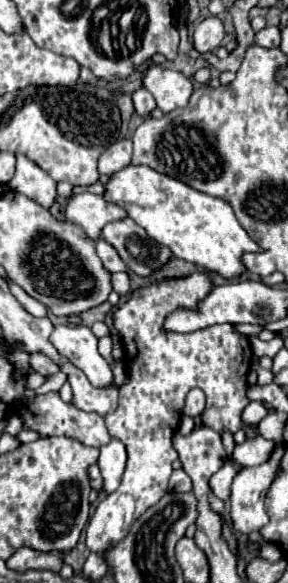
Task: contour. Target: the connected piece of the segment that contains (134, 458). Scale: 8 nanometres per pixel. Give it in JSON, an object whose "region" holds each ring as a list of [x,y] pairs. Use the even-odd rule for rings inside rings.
{"region":[[[194,271],[186,277],[162,279],[138,287],[112,311],[114,329],[124,347],[122,363],[128,373],[128,383],[120,387],[116,411],[106,415],[106,427],[112,437],[126,445],[128,463],[120,487],[100,501],[86,527],[88,549],[102,557],[128,535],[133,522],[148,507],[156,505],[166,495],[172,463],[178,459],[172,437],[178,431],[184,399],[192,387],[200,387],[206,395],[206,411],[202,413],[202,423],[206,427],[220,435],[226,431],[244,431],[246,437],[258,435],[258,429],[242,419],[242,411],[250,403],[246,395],[246,375],[254,357],[248,337],[234,331],[234,325],[230,323],[192,333],[164,331],[164,319],[176,311],[176,307],[196,307],[212,287],[206,273]]]}

